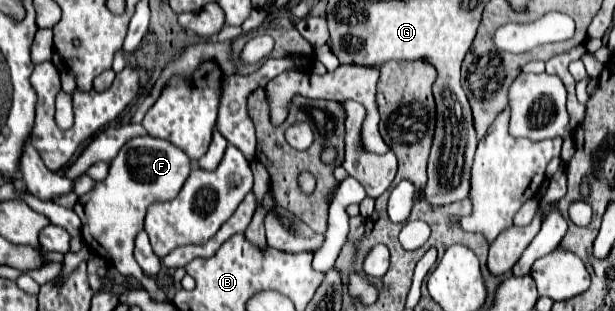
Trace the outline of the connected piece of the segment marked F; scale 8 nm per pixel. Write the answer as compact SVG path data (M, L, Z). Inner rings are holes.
M143 135L127 141L109 163L109 175L95 183L89 193L81 195L73 207L83 223L83 239L87 247L111 263L121 275L143 279L143 271L133 257L133 247L137 233L143 229L145 213L153 203L163 203L177 197L189 177L189 171L191 161L187 161L187 155L165 139Z

